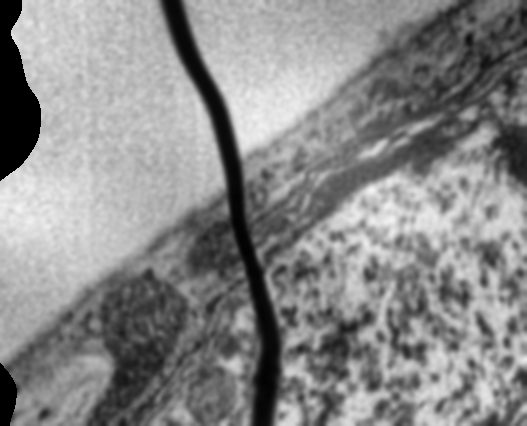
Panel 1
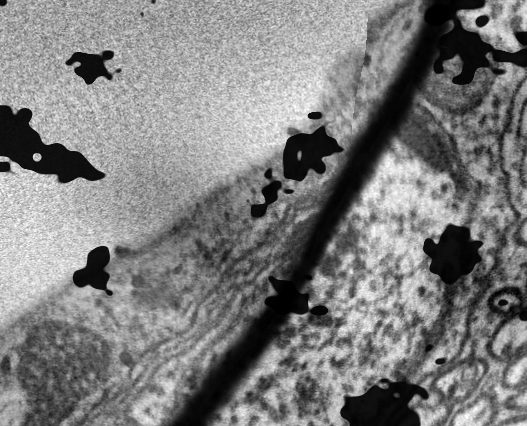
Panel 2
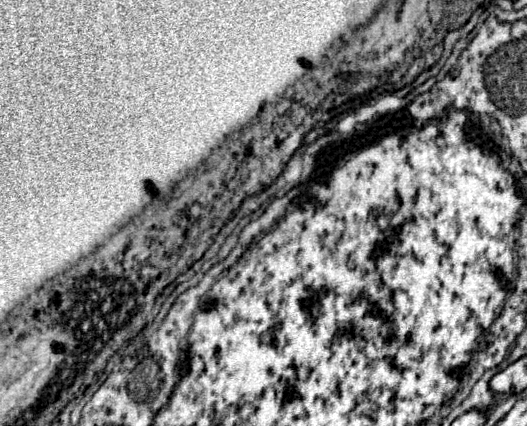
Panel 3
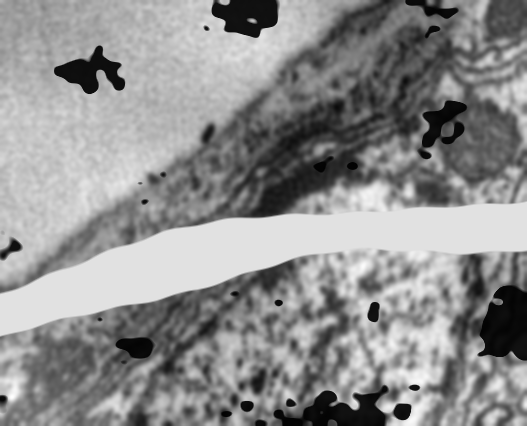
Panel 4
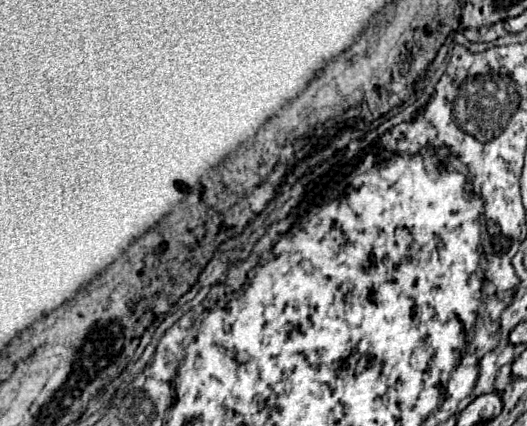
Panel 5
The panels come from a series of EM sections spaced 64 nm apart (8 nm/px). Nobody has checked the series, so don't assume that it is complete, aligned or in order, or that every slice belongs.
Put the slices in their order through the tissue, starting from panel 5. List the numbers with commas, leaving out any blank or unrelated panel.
5, 4, 3, 2, 1

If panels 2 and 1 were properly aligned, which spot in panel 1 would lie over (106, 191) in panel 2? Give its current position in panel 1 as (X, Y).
(197, 142)

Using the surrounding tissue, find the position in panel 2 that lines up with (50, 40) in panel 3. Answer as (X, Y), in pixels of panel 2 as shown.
(22, 100)

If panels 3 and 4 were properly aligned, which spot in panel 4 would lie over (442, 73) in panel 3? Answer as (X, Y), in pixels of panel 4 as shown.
(397, 118)

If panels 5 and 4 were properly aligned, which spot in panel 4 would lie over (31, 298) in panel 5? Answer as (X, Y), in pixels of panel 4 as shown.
(0, 273)

